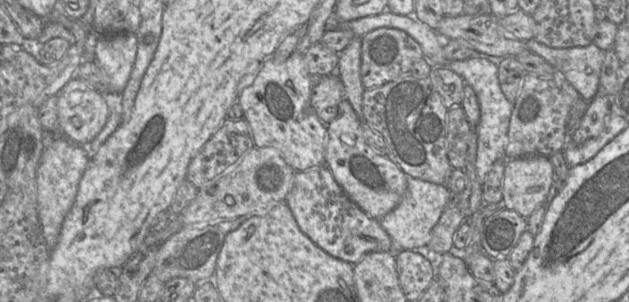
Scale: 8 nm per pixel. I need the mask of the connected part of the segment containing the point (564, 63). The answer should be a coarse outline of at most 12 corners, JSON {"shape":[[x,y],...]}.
{"shape":[[535,39],[541,56],[586,101],[599,92],[606,51],[595,44],[552,48]]}

